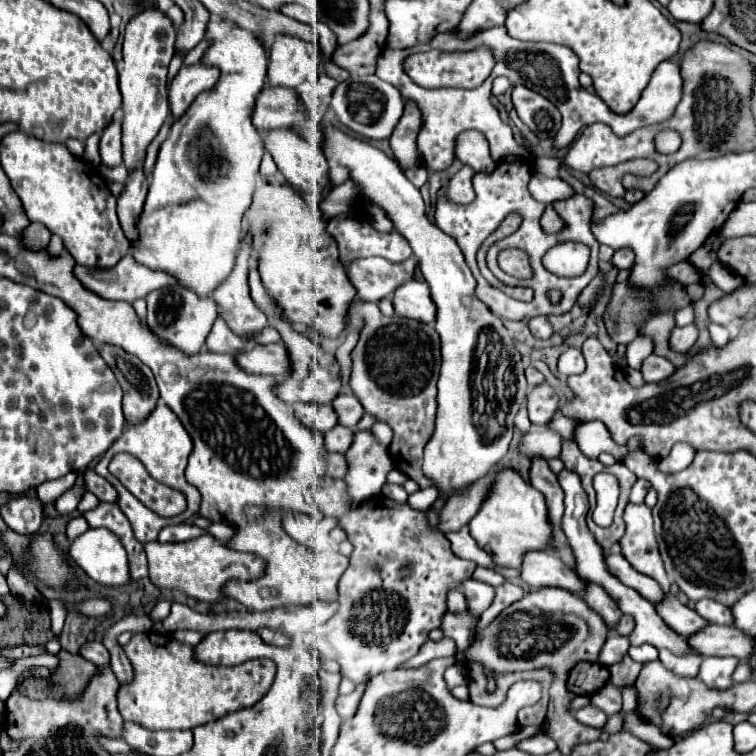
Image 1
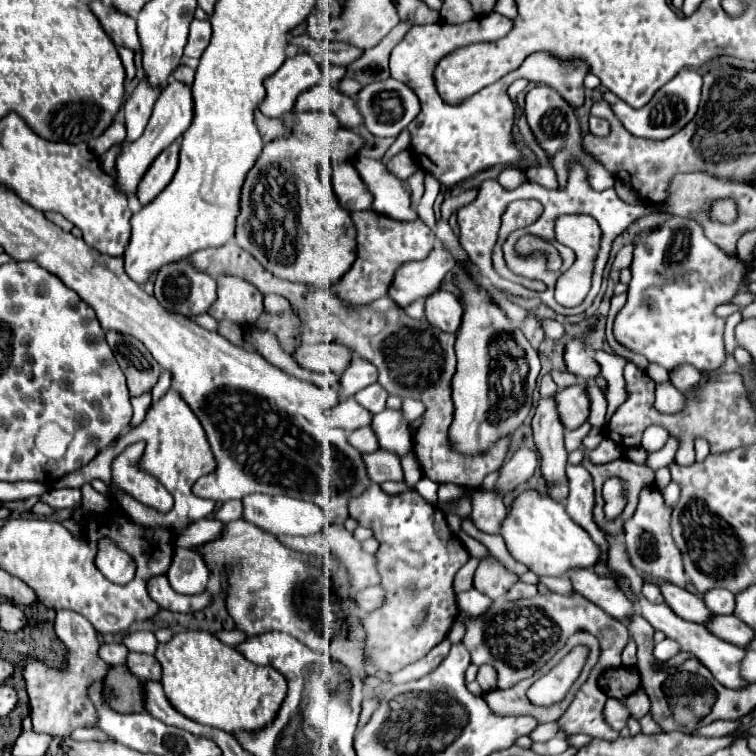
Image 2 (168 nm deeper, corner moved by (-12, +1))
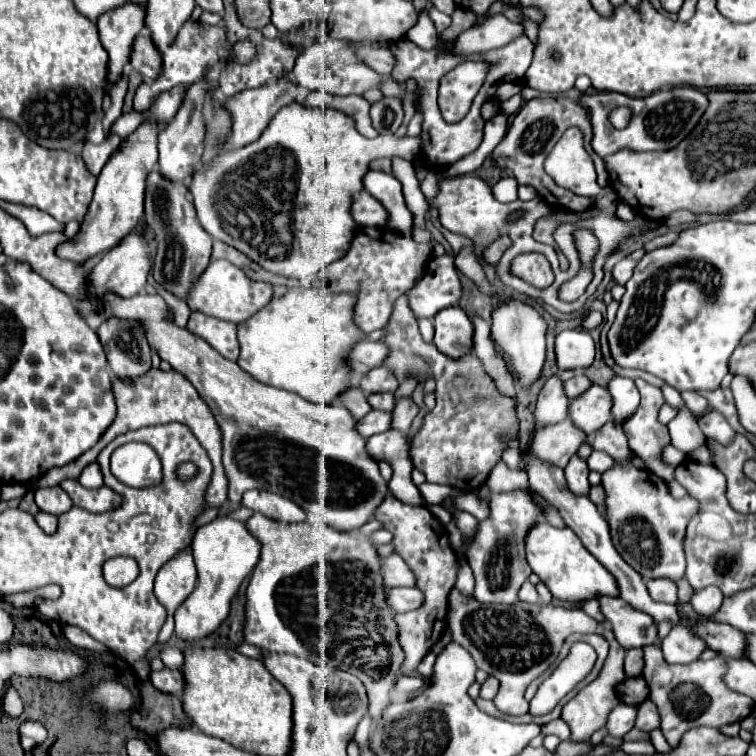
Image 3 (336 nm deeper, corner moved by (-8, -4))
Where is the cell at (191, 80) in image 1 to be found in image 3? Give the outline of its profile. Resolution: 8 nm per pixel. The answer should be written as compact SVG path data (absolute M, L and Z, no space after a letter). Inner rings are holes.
M144 122L128 140L122 144L120 150L116 150L108 164L104 166L102 174L98 176L98 184L94 190L92 204L84 216L84 222L80 224L80 230L74 238L62 242L56 246L56 256L70 260L74 264L88 262L92 258L98 258L100 254L108 252L110 248L118 246L124 236L128 236L144 216L144 186L148 170L154 168L158 160L156 150L156 134L160 126L154 122Z

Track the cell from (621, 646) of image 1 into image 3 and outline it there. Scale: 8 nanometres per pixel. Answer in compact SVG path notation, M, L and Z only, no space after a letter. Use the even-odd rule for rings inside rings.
M628 650L626 652L626 662L624 662L624 668L626 668L626 676L628 678L636 678L642 674L642 668L644 668L644 652L642 650Z

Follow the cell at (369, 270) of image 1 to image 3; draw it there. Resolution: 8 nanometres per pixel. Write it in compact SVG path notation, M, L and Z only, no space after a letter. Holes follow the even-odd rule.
M434 256L428 262L428 272L408 290L412 310L420 318L434 318L440 310L458 306L462 298L462 284L452 256Z

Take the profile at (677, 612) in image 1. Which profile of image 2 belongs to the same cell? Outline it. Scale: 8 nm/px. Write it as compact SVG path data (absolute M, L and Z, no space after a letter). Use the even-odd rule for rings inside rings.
M712 615L708 621L704 621L704 627L708 627L712 635L738 647L746 647L748 641L752 641L754 637L754 631L734 615Z

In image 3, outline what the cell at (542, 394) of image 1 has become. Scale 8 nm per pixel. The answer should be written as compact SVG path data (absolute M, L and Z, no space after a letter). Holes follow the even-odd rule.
M590 386L584 396L572 400L570 406L572 422L586 434L598 432L606 422L612 420L612 396L604 386Z

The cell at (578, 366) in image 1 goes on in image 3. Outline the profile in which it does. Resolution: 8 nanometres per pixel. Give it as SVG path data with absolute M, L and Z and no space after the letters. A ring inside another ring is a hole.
M564 330L556 336L556 364L560 370L588 368L594 360L594 340L586 330Z

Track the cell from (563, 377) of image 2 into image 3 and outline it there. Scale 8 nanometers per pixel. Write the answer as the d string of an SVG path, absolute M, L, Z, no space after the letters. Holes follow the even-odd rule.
M578 372L574 378L566 380L566 384L564 384L564 386L566 386L566 394L568 394L568 398L572 398L572 400L574 400L574 398L578 398L580 394L584 394L584 392L592 386L592 382L590 382L584 374L580 374L580 372Z

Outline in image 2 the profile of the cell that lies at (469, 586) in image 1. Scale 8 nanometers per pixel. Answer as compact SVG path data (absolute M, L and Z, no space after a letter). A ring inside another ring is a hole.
M488 557L484 563L480 563L474 573L474 587L480 593L488 595L492 601L504 597L504 593L508 593L508 589L516 581L518 577L508 569L504 569L494 557Z

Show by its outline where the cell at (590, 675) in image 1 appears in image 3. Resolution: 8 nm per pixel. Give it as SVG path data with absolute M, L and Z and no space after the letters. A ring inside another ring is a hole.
M642 676L638 678L626 678L624 684L618 686L618 694L620 694L620 700L624 704L630 704L630 706L640 706L646 698L648 698L648 684L644 682Z

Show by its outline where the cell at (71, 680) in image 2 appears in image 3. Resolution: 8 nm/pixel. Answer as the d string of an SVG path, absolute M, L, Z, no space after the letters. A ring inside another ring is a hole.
M26 720L26 722L22 722L22 724L18 726L18 732L20 732L20 736L32 738L36 744L42 744L48 736L46 728L44 728L40 722L36 722L36 720Z

